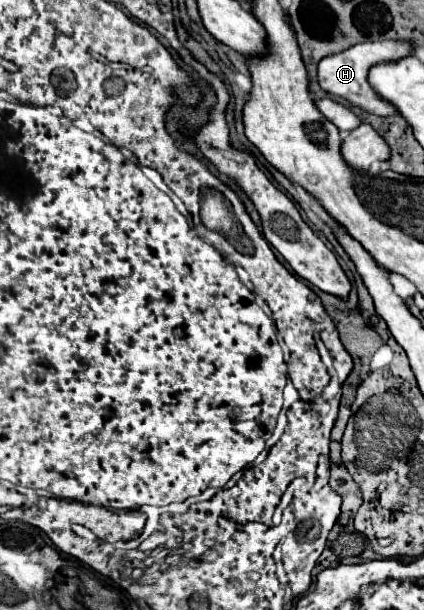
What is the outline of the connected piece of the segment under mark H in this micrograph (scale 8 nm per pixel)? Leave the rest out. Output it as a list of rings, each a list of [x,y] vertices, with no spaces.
[[[402,41],[358,43],[346,51],[326,55],[318,63],[318,83],[326,93],[342,97],[350,105],[356,105],[356,107],[360,107],[372,115],[390,115],[390,113],[396,113],[396,109],[388,101],[382,101],[382,97],[376,97],[374,89],[370,89],[370,85],[366,81],[366,73],[370,69],[370,65],[376,65],[378,61],[396,61],[398,57],[406,57],[406,55],[408,55],[408,49],[406,49],[406,43],[402,43]]]

